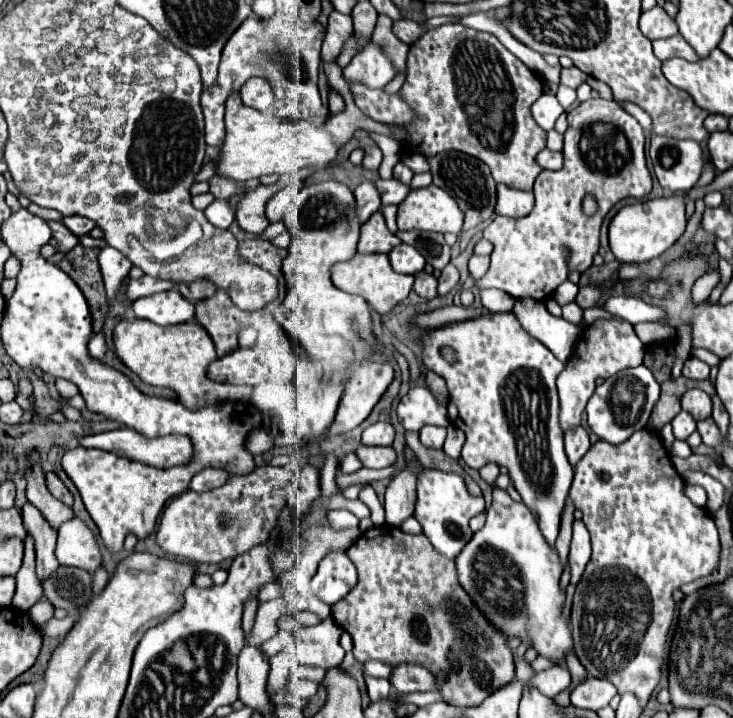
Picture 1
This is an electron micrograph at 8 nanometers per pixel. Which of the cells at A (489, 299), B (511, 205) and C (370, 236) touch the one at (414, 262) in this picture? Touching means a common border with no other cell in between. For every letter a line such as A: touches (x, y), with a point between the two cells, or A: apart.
A: apart
B: apart
C: touches (394, 247)

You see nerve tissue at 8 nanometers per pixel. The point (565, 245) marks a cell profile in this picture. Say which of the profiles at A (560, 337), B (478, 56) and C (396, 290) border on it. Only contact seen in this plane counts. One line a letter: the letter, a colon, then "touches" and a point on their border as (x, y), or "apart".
A: touches (531, 298)
B: touches (536, 178)
C: apart

